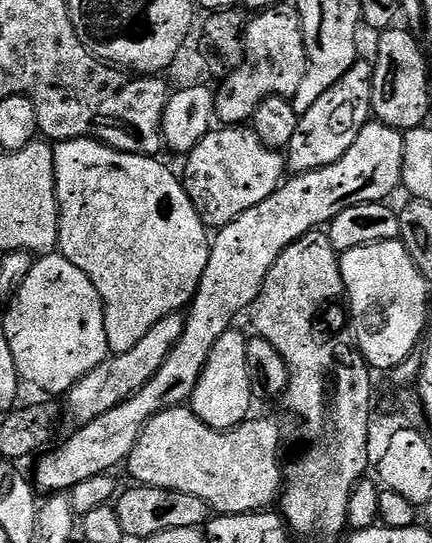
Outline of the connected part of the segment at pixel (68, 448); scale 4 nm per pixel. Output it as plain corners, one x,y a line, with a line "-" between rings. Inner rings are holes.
378,120
368,121
367,125
361,128
357,140
353,140
353,148
349,148
349,152
345,152
345,156
341,156
341,160
337,160
337,164
329,164
325,168
317,168
313,172
288,177
283,185
277,188
277,192
273,192
273,196
269,196
269,200
261,200
261,204
257,204
257,208
249,208
249,212
237,216
237,220
222,227
216,233
219,234
216,238
214,235
209,252
209,264
205,264
205,272
201,276
197,292
186,307
181,340
177,340
177,344
169,352
165,364
161,364
161,368
155,373
153,380
146,382
133,397
126,398
117,408
97,416
97,420
82,423
76,429
79,431
69,435
67,442
61,443
56,450
48,449
46,451
48,454
35,466
34,485
40,491
47,490
43,492
48,495
62,494
70,492
74,486
82,484
84,480
93,480
93,476
111,474
114,466
122,467
139,442
145,424
162,410
184,405
190,399
192,392
197,388
197,380
209,360
209,352
213,352
213,344
217,344
221,335
236,325
235,317
242,310
244,313
251,303
257,300
257,296
265,284
265,276
273,268
277,256
281,256
281,252
285,252
285,248
296,242
301,236
326,227
341,212
345,212
345,208
390,199
390,194
395,189
398,191
403,181
404,156
403,134
400,131
386,126

